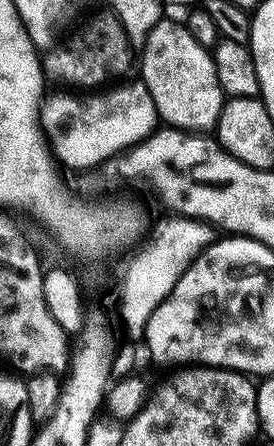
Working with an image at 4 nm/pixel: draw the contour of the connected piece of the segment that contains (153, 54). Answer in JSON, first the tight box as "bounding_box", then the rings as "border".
{"bounding_box":[140,18,224,133],"border":[[[169,18],[159,20],[157,26],[148,34],[146,43],[140,48],[140,64],[142,60],[141,83],[146,85],[148,94],[152,94],[152,102],[156,106],[159,117],[169,127],[181,128],[188,132],[205,133],[217,125],[224,93],[211,49],[192,38],[185,23]]]}

